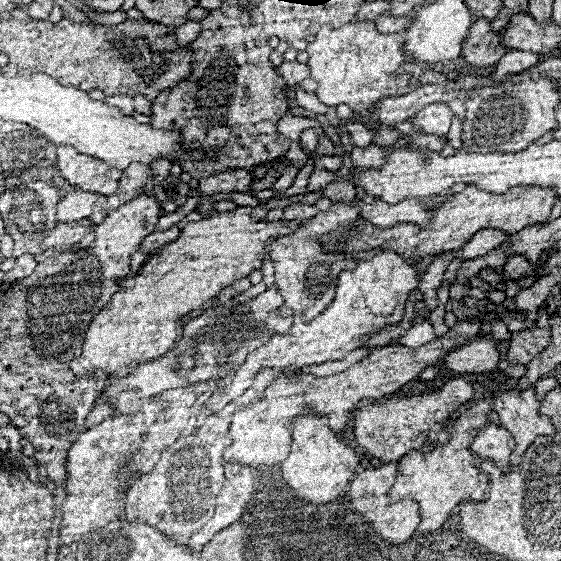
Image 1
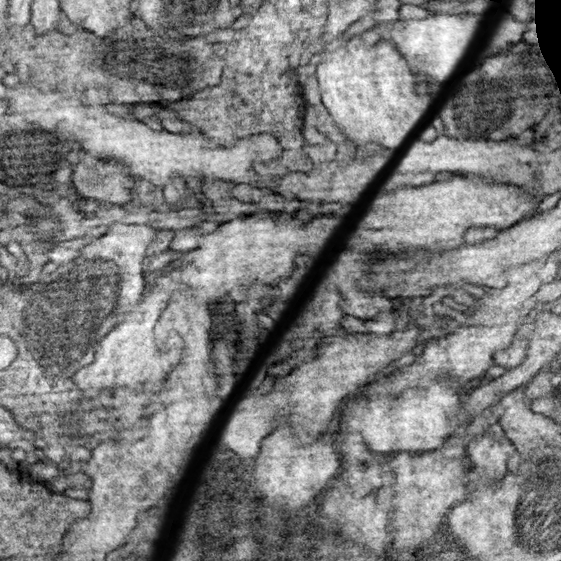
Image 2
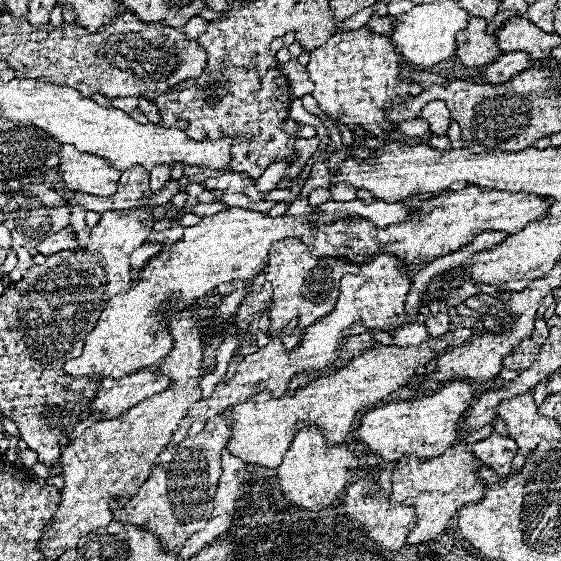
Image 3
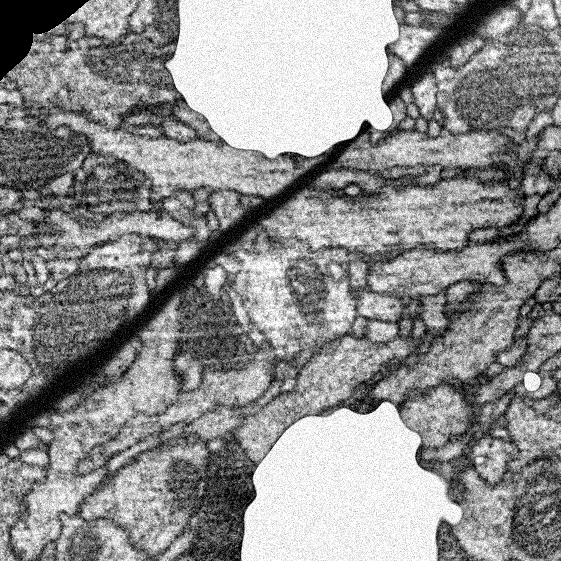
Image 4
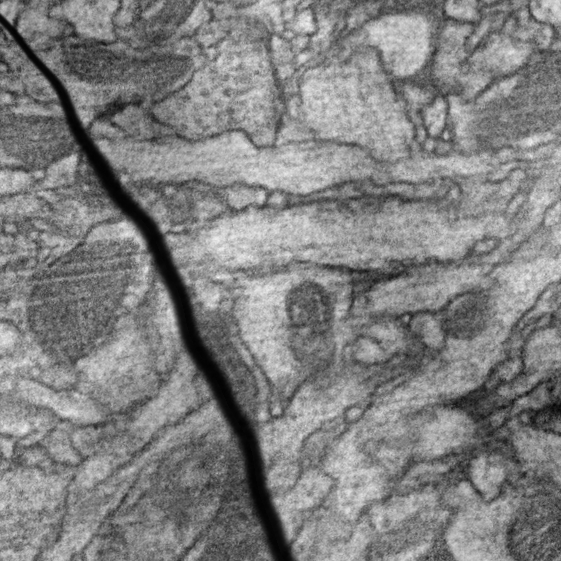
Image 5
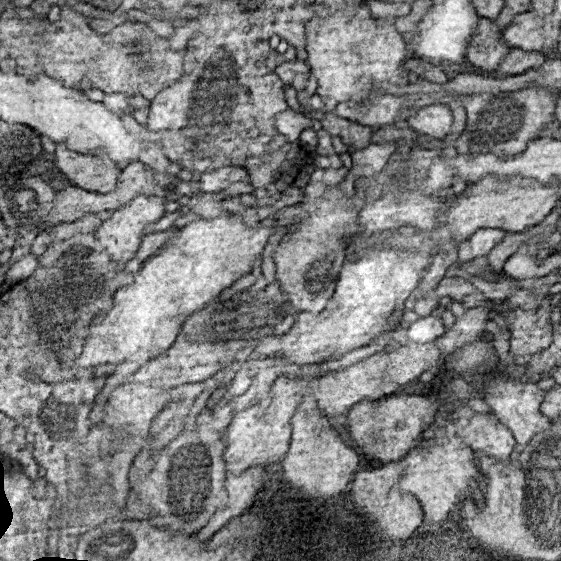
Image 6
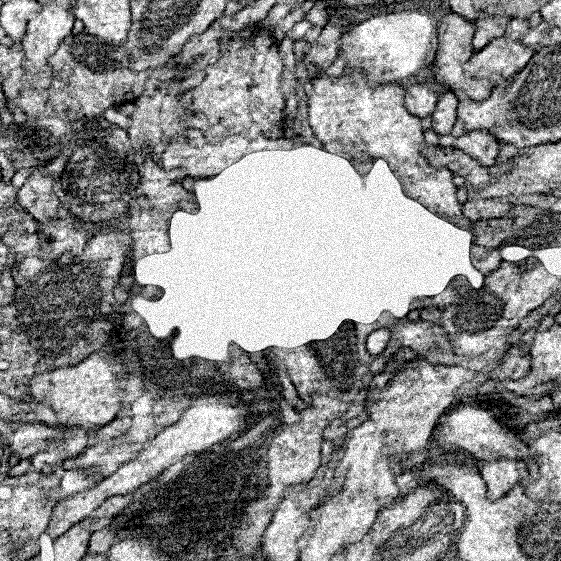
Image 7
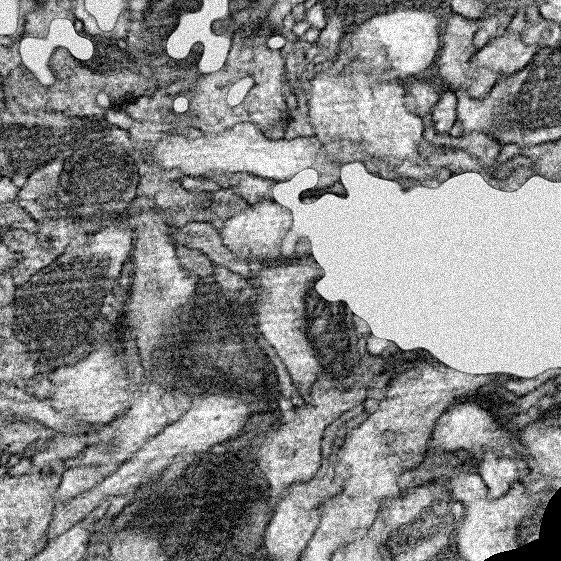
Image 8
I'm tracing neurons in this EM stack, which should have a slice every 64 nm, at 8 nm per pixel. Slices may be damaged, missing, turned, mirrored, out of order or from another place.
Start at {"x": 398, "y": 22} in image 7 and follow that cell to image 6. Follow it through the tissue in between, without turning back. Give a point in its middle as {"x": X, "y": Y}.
{"x": 444, "y": 35}

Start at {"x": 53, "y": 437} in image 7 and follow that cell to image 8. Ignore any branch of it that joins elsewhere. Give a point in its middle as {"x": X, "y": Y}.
{"x": 17, "y": 437}

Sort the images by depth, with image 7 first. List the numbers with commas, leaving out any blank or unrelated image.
7, 8, 5, 4, 2, 3, 1, 6

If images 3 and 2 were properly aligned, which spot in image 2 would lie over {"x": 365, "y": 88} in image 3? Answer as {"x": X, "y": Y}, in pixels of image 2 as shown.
{"x": 376, "y": 94}

